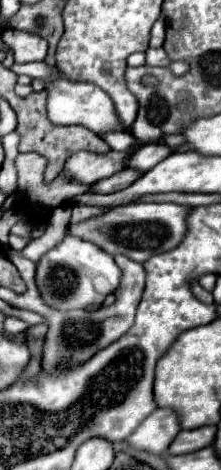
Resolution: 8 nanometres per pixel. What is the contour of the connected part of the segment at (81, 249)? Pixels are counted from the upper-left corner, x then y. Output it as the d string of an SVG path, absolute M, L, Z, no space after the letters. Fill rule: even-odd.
M65 235L65 239L51 249L37 263L37 285L49 307L67 311L67 309L83 309L91 303L103 303L103 299L113 293L119 285L121 271L115 265L111 255L105 255L93 243L85 243L77 237Z

